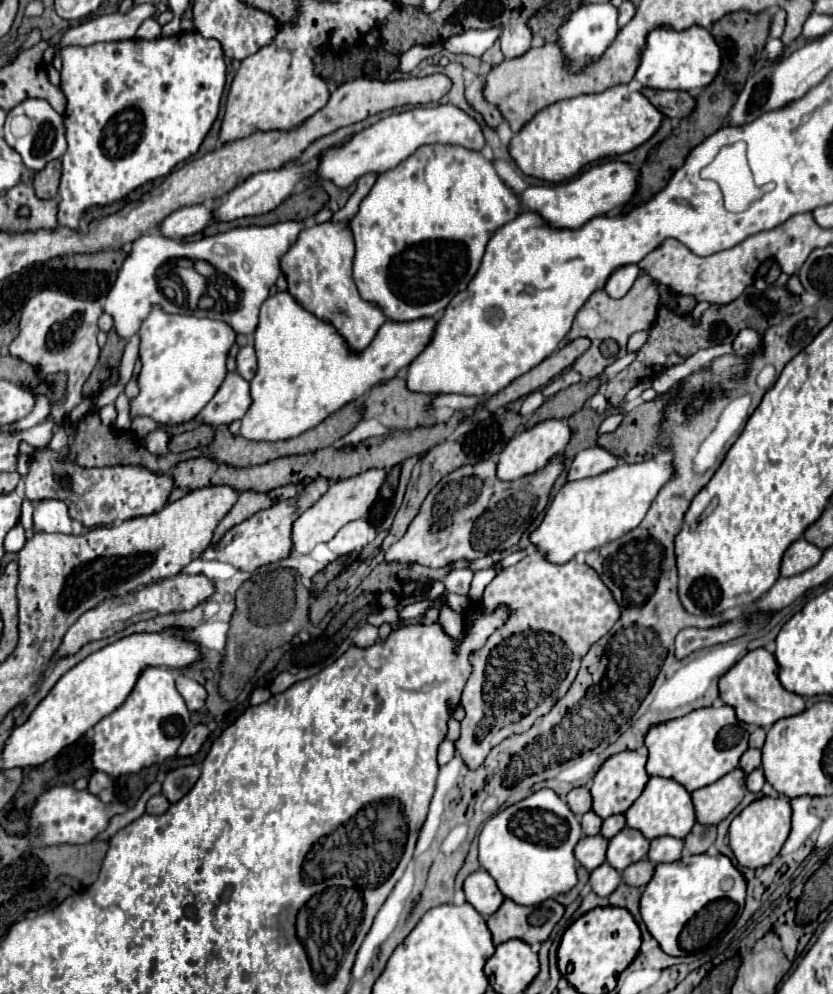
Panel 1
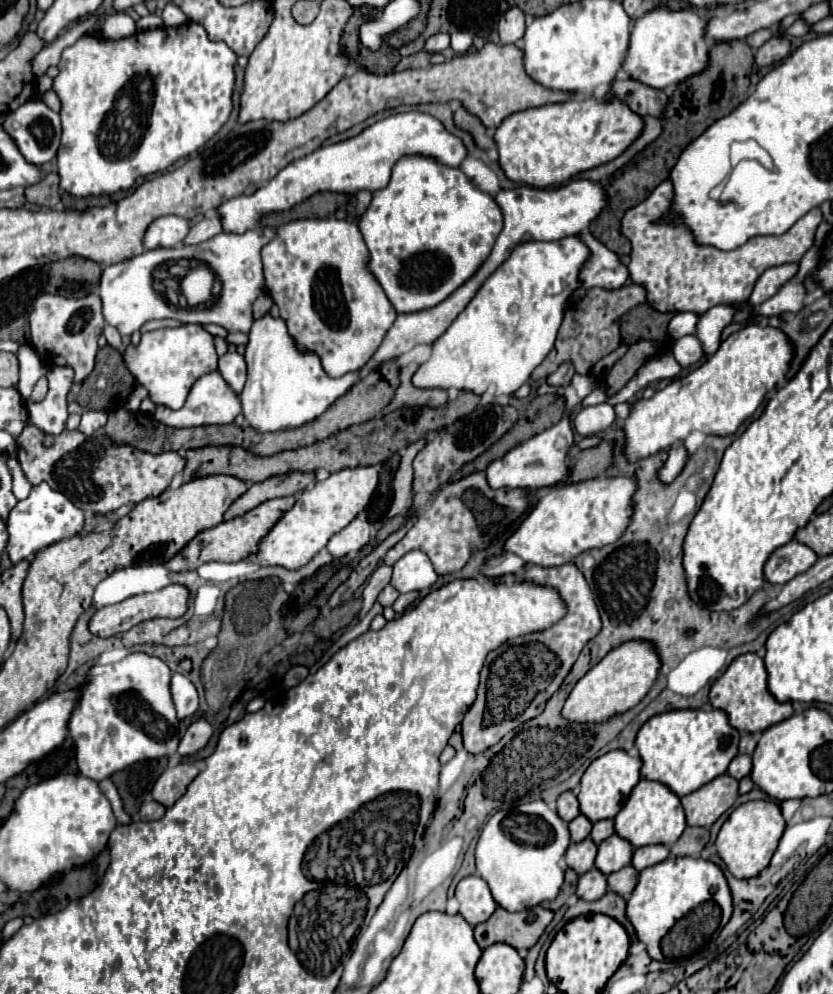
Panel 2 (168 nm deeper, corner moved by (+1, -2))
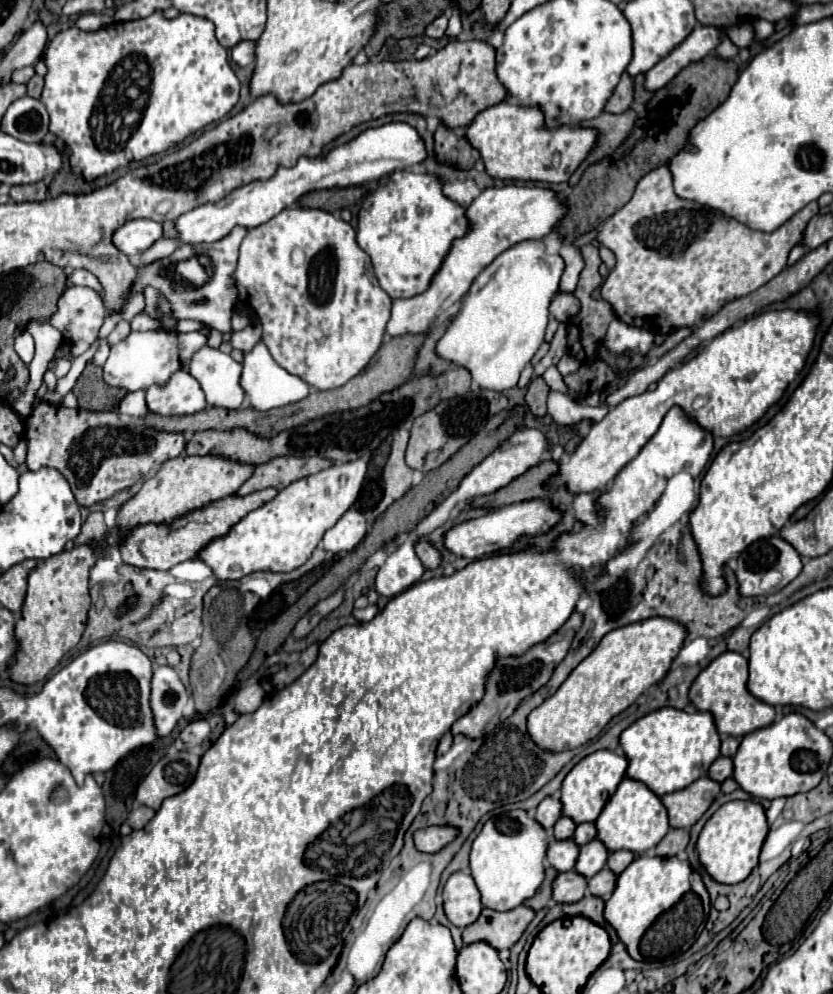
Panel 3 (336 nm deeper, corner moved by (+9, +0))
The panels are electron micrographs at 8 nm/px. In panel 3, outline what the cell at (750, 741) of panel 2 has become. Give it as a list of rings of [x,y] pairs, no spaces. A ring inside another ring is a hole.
[[[720,735],[720,755],[722,757],[732,757],[738,751],[740,741],[732,735]]]

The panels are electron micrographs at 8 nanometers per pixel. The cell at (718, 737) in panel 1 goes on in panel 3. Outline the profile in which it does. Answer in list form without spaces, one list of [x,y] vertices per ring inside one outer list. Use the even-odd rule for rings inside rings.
[[[674,707],[656,709],[634,721],[620,735],[620,745],[628,759],[626,775],[642,781],[658,797],[680,791],[704,777],[714,759],[720,757],[720,739],[710,713],[686,713]]]

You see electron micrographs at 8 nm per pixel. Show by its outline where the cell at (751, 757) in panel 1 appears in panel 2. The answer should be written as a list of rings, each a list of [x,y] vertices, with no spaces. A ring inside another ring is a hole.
[[[736,755],[726,773],[740,781],[742,777],[750,775],[750,771],[752,771],[752,757],[750,757],[750,755]]]

